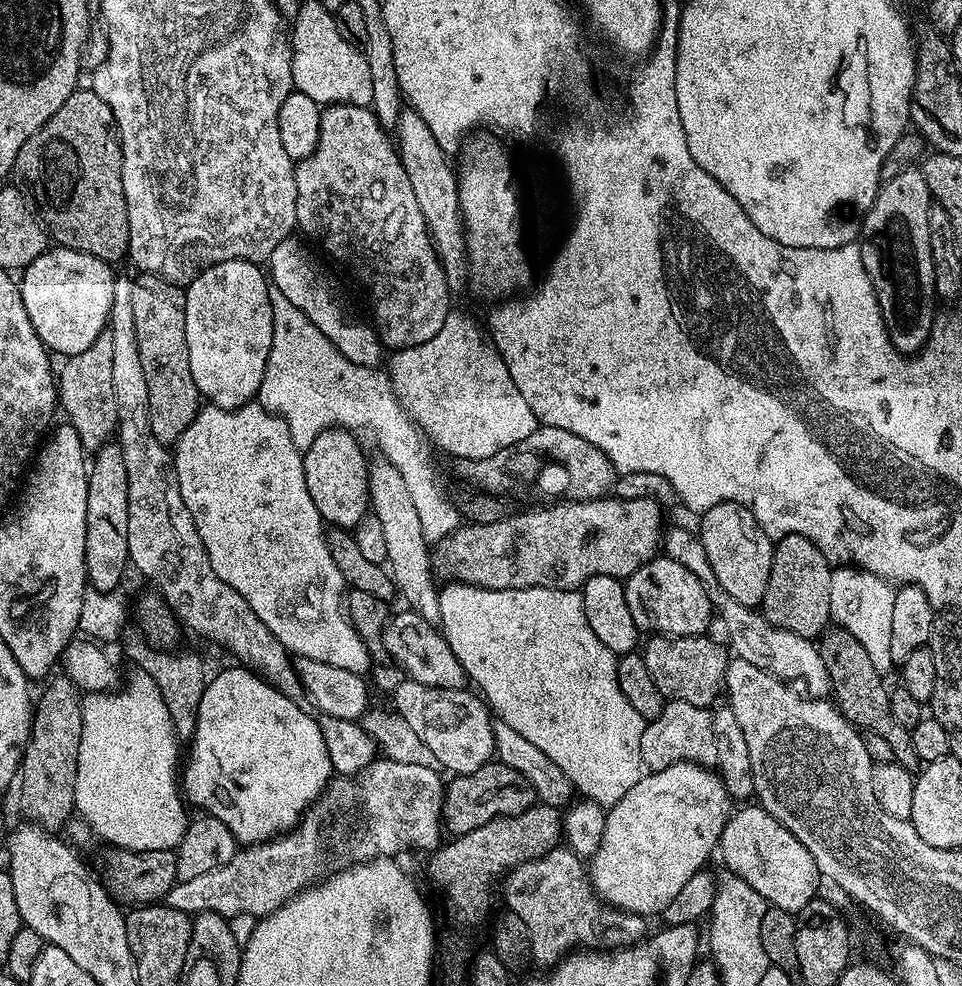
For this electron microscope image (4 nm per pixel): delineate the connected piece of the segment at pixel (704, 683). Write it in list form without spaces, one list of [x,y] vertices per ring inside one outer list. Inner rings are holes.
[[[652,634],[647,637],[648,645],[645,648],[643,645],[642,648],[646,670],[650,670],[650,678],[654,678],[654,686],[658,686],[658,690],[665,698],[668,700],[685,700],[690,702],[690,706],[707,709],[711,709],[717,703],[715,700],[719,696],[721,699],[726,688],[724,679],[726,678],[730,656],[723,643],[720,643],[721,645],[715,644],[710,637],[711,635],[708,634],[703,636],[662,636]]]

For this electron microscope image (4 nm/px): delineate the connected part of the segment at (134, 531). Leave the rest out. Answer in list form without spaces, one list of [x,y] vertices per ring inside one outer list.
[[[123,274],[116,277],[116,289],[114,290],[114,306],[110,310],[110,318],[108,319],[107,331],[111,332],[114,338],[114,363],[113,363],[113,381],[114,381],[114,398],[118,401],[118,443],[122,446],[122,454],[126,457],[126,482],[130,486],[130,506],[128,513],[130,514],[130,530],[126,534],[126,542],[128,543],[128,559],[133,569],[137,568],[150,583],[153,584],[155,591],[164,597],[164,601],[168,604],[168,608],[176,615],[177,621],[181,625],[184,624],[192,632],[197,632],[200,636],[205,636],[208,640],[213,640],[216,644],[221,644],[224,648],[229,648],[234,655],[237,656],[241,665],[247,666],[251,671],[264,677],[268,683],[274,685],[279,692],[286,694],[286,698],[290,698],[296,704],[303,705],[306,697],[304,687],[300,681],[300,676],[296,673],[296,666],[293,657],[288,649],[282,646],[282,642],[278,642],[278,638],[274,638],[274,634],[266,626],[266,622],[262,622],[262,618],[258,618],[258,614],[254,614],[254,610],[250,610],[250,602],[246,602],[246,598],[242,598],[242,594],[238,594],[238,590],[234,590],[234,586],[226,586],[226,582],[222,582],[222,578],[218,578],[218,574],[214,574],[214,566],[210,566],[210,554],[206,554],[206,546],[202,546],[202,538],[198,534],[198,526],[194,526],[194,518],[190,518],[190,510],[186,510],[186,502],[182,502],[182,490],[178,490],[178,474],[176,473],[176,461],[173,453],[162,442],[158,442],[158,438],[154,438],[154,430],[150,430],[150,386],[146,386],[146,370],[142,370],[142,358],[138,354],[138,338],[134,330],[134,302],[132,301],[132,280],[124,277]]]

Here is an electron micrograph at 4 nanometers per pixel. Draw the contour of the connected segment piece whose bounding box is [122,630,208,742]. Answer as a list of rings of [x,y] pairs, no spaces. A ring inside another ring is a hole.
[[[127,631],[122,638],[125,654],[139,671],[146,672],[154,678],[158,690],[162,693],[162,700],[166,703],[166,710],[170,713],[177,739],[182,742],[191,741],[197,726],[199,703],[202,702],[208,681],[208,673],[206,674],[199,656],[192,652],[174,652],[176,650],[151,645],[145,640],[142,632],[129,632]]]

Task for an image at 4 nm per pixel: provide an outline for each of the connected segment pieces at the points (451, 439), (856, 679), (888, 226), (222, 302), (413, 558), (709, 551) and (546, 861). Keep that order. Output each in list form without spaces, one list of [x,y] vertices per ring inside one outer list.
[[[453,310],[430,342],[401,348],[391,356],[392,389],[400,404],[433,445],[449,452],[449,457],[490,458],[490,454],[498,454],[498,450],[506,450],[534,434],[538,426],[534,410],[514,386],[514,376],[493,346],[491,335],[474,317]]]
[[[829,626],[820,633],[818,647],[822,654],[822,662],[826,665],[826,674],[830,674],[830,696],[840,713],[845,716],[861,733],[878,734],[890,745],[893,761],[909,770],[917,767],[914,754],[912,733],[891,716],[889,689],[884,688],[885,677],[874,666],[870,666],[870,658],[865,648],[850,634],[850,630],[839,626]]]
[[[916,166],[902,170],[902,174],[894,174],[894,178],[881,183],[870,210],[864,213],[858,233],[862,266],[866,266],[866,274],[876,291],[876,301],[884,319],[884,328],[890,342],[901,354],[919,353],[932,333],[932,325],[938,315],[934,258],[930,258],[930,206],[933,202],[932,191],[930,186],[926,186],[923,171]]]
[[[248,260],[212,264],[187,285],[184,297],[190,374],[194,374],[194,386],[208,404],[240,408],[259,393],[274,334],[269,287],[261,265]]]
[[[387,462],[373,463],[368,469],[368,498],[370,512],[382,522],[382,531],[386,537],[386,564],[390,575],[396,583],[399,599],[405,600],[407,607],[418,613],[426,622],[439,625],[439,596],[441,589],[432,578],[432,562],[428,558],[430,542],[422,530],[422,518],[418,518],[418,510],[414,506],[414,498],[410,490],[406,490],[406,482],[402,474],[393,464]]]
[[[734,502],[709,508],[699,520],[698,535],[706,550],[706,558],[710,558],[714,578],[718,578],[718,586],[722,586],[730,598],[742,602],[742,606],[759,609],[764,602],[766,582],[770,582],[773,537],[766,535],[764,528],[758,526],[755,512]]]
[[[557,846],[540,857],[527,859],[507,870],[503,877],[504,900],[507,911],[518,914],[526,922],[526,930],[532,947],[532,960],[540,963],[544,970],[551,970],[573,950],[585,946],[600,946],[603,940],[613,940],[616,946],[632,946],[641,939],[640,927],[646,924],[645,917],[637,912],[624,912],[604,903],[596,894],[591,880],[588,879],[586,864],[567,846]]]

